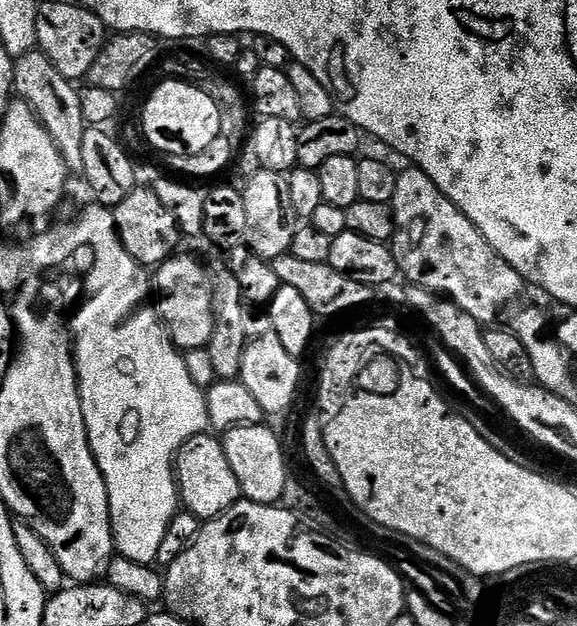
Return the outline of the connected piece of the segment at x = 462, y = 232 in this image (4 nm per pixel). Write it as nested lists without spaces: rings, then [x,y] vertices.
[[[415,165],[407,169],[409,171],[401,170],[396,176],[390,204],[396,216],[394,254],[399,274],[405,275],[413,288],[447,297],[482,325],[491,324],[499,311],[506,310],[523,293],[526,280],[484,240],[471,221],[445,195],[440,194],[438,185],[434,185],[424,171]]]

